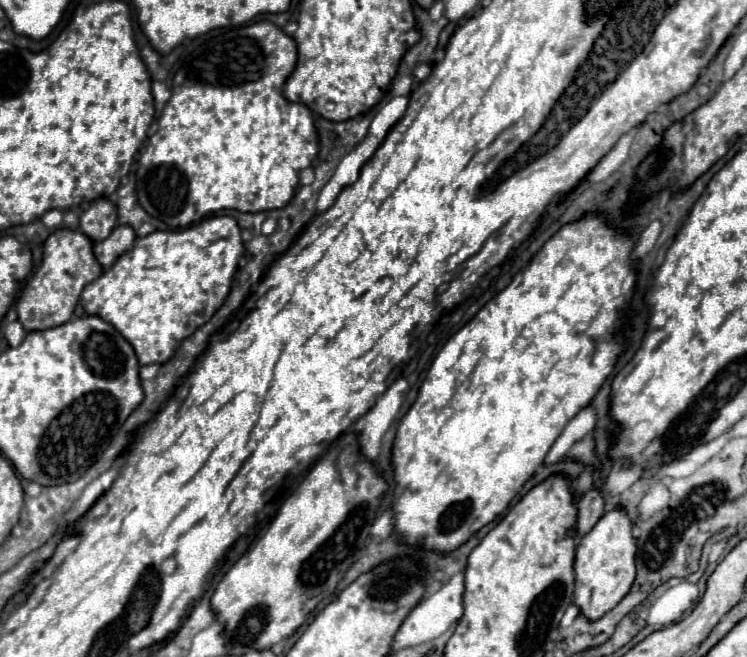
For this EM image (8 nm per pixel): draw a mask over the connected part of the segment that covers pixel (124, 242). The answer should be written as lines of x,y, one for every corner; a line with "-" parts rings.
116,226
106,240
94,244
94,256
104,268
110,268
118,256
122,256
132,248
134,240
136,234
130,226

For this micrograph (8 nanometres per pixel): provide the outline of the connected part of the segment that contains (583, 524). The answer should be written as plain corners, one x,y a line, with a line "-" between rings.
590,490
582,496
582,500
578,502
578,522
576,522
576,538
582,538
584,534
588,534
594,524
600,520
602,512
604,512
604,498
596,492

